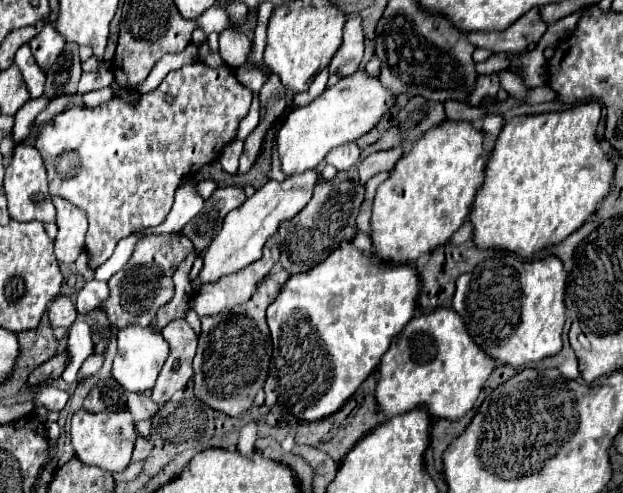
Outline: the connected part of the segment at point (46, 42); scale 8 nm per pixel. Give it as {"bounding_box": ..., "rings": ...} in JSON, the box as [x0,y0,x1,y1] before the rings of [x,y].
{"bounding_box":[30,22,62,72],"rings":[[[48,22],[42,32],[38,36],[34,36],[34,40],[30,40],[30,48],[32,54],[38,62],[38,66],[42,68],[42,72],[48,72],[50,66],[56,62],[56,58],[62,54],[62,36],[58,36],[58,32],[54,32],[52,22]]]}

